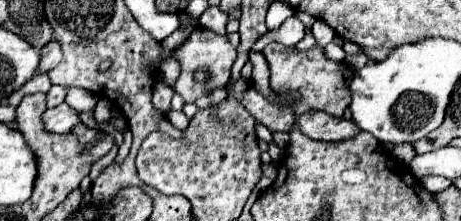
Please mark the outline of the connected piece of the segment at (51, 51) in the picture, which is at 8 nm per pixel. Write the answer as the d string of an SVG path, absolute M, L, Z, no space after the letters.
M56 40L48 42L42 50L40 50L40 66L38 66L38 72L48 72L52 70L54 66L58 66L62 62L62 50L60 50L60 44Z

